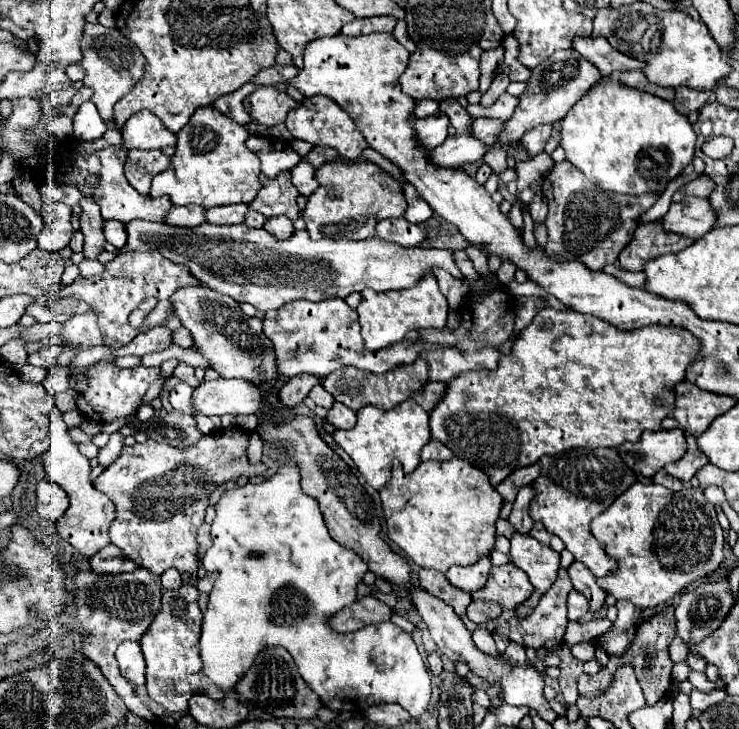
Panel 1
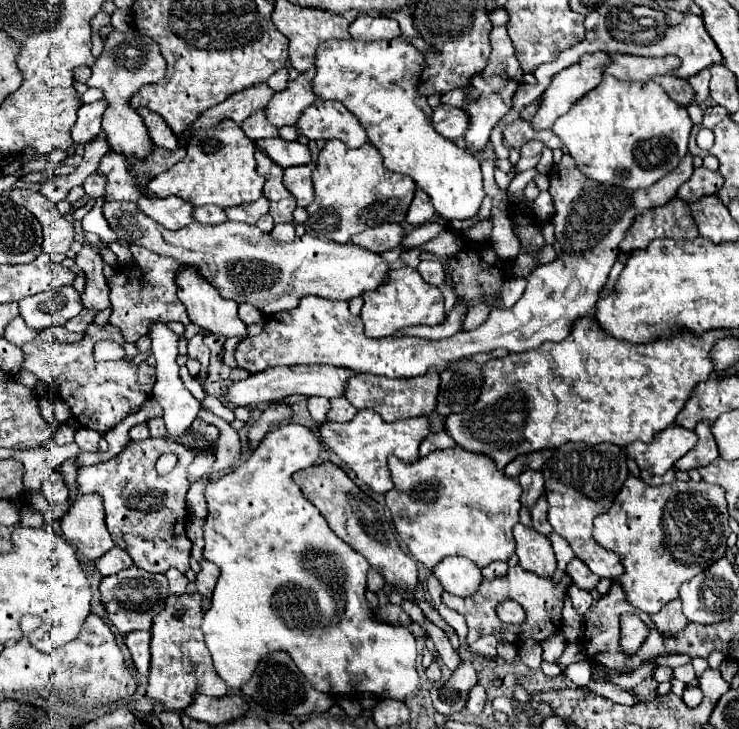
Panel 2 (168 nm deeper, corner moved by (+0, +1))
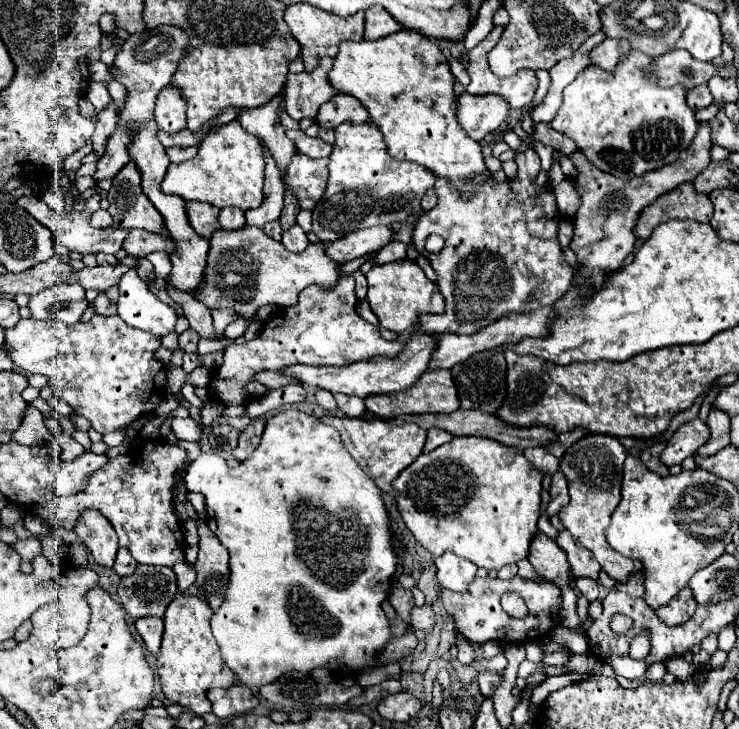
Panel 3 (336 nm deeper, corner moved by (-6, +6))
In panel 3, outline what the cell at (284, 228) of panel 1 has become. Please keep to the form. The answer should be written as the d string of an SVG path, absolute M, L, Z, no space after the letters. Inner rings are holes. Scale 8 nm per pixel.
M294 224L290 230L286 230L286 232L282 234L282 244L284 244L284 248L290 250L290 252L302 252L310 242L308 242L304 230L302 230L298 224Z

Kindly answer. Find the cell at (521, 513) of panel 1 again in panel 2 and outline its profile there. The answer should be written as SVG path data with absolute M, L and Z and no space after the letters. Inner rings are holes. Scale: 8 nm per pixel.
M524 471L518 477L520 485L522 485L522 497L520 503L524 507L532 507L534 501L538 501L538 497L544 493L544 477L540 471Z

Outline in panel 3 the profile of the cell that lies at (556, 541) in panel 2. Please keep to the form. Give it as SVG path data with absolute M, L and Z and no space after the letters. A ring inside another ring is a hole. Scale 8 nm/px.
M562 588L562 598L564 598L562 610L560 610L562 626L568 626L568 628L580 626L580 618L578 618L578 612L576 612L576 594L570 588Z

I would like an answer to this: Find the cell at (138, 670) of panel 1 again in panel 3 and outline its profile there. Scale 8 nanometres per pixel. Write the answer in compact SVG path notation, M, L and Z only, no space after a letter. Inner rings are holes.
M154 616L138 618L138 620L136 620L136 630L138 630L138 634L142 636L142 640L144 640L148 652L150 652L150 654L158 654L160 642L162 642L162 632L164 632L162 618L154 618Z

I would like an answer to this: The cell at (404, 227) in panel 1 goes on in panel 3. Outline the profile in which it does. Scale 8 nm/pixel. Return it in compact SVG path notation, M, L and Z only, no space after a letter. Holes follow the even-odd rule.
M376 226L376 228L352 232L340 240L334 240L332 244L328 244L326 252L330 260L334 260L336 264L342 264L354 258L362 258L372 250L380 250L390 240L392 240L392 230L388 226Z

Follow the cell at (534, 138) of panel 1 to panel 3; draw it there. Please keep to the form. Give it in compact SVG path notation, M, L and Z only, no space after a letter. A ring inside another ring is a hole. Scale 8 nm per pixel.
M532 148L516 156L516 166L516 176L504 182L496 182L492 172L476 174L472 182L480 188L470 198L452 188L450 180L436 180L438 206L420 216L412 240L438 274L436 284L446 296L446 312L416 320L416 332L408 338L404 352L396 360L380 356L380 360L358 360L344 368L296 364L282 370L282 374L296 376L302 384L318 386L332 394L342 392L362 400L374 394L398 392L412 386L428 370L428 360L436 350L440 334L474 334L510 312L532 312L540 306L552 306L556 298L564 296L572 284L574 268L564 260L558 242L562 214L558 212L554 192L538 192L536 176L540 172L540 158ZM430 234L440 234L446 240L438 254L424 250Z

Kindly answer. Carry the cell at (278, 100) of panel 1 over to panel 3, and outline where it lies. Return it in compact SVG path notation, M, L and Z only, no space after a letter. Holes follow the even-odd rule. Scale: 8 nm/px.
M322 58L314 72L288 74L284 96L286 96L286 112L292 118L296 120L316 118L320 106L338 94L328 80L332 64L334 64L332 58Z

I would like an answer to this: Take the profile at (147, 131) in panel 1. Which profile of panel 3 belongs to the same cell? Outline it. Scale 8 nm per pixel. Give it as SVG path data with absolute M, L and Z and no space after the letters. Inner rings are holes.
M170 84L158 94L154 120L158 128L168 134L186 128L186 100L178 86Z

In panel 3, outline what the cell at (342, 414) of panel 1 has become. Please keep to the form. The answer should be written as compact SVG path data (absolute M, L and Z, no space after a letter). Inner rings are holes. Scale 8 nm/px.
M334 394L334 400L338 404L338 408L348 416L348 418L358 418L364 414L366 406L364 400L356 398L356 396L344 396L344 394Z

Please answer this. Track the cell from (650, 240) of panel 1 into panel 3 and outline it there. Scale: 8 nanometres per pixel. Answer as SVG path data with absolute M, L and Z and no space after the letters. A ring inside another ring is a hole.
M682 184L680 188L666 192L660 200L652 202L638 218L636 236L640 240L648 240L654 228L672 218L690 218L696 222L708 222L712 218L712 202L706 194L696 192L694 184Z

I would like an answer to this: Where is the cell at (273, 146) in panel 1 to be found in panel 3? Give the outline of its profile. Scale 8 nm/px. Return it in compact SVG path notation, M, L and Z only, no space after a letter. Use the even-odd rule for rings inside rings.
M288 130L286 134L288 134L288 138L294 140L296 148L302 150L302 154L306 154L310 158L324 158L324 156L332 154L332 146L330 144L326 144L320 138L310 138L302 130Z

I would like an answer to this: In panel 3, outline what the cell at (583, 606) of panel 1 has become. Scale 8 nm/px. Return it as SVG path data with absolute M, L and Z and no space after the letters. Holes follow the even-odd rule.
M576 578L576 588L588 598L588 600L596 600L598 598L598 584L592 578Z

